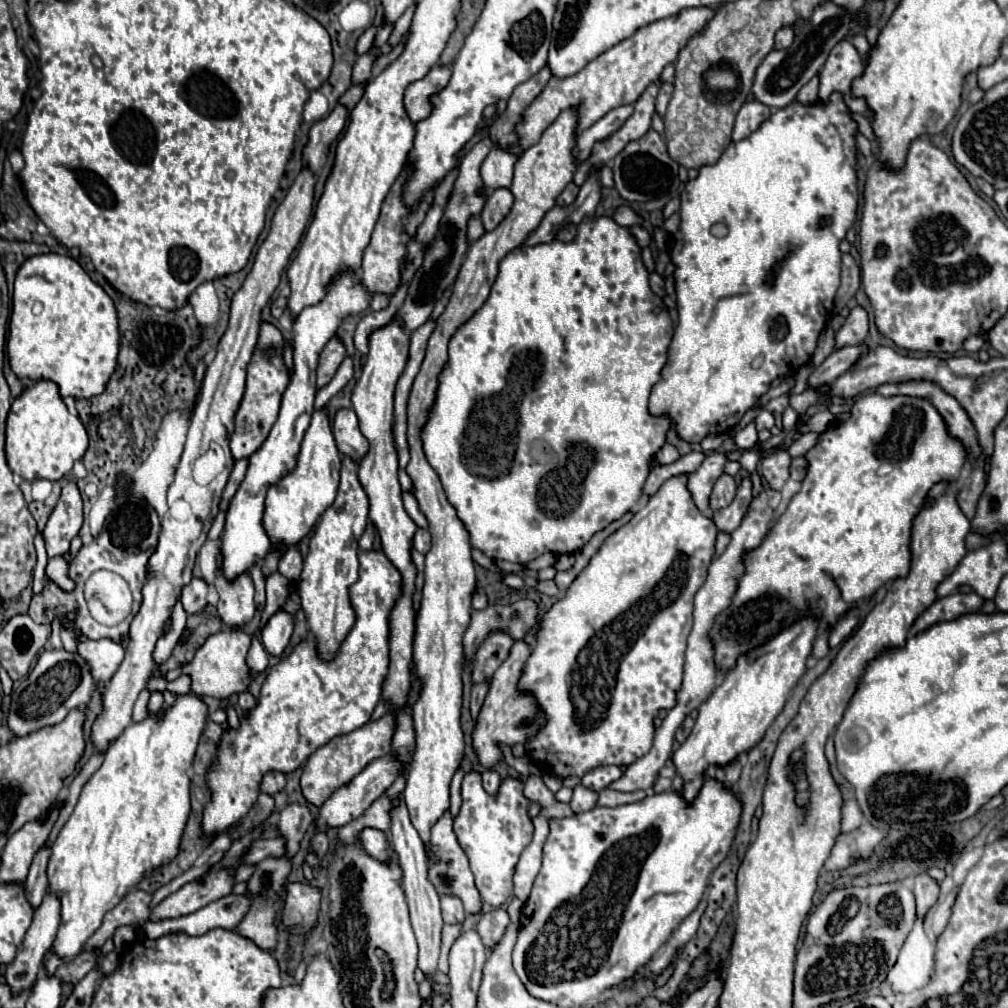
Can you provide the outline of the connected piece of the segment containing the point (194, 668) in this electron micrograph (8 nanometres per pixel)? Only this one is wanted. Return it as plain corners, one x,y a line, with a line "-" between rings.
230,629
216,635
210,635
206,643
196,651
194,661
182,667
182,673
190,675
192,679
192,693
216,699
228,699
234,693
242,693
250,685
250,671
246,665
246,653
250,649
250,635
242,629

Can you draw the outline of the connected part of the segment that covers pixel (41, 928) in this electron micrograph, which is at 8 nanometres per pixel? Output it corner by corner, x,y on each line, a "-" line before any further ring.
46,889
46,895
34,911
34,919
26,931
24,943
18,949
14,961
6,967
6,983
12,991
22,991
32,987
44,953
52,947
52,939
56,939
56,931
60,925
60,899

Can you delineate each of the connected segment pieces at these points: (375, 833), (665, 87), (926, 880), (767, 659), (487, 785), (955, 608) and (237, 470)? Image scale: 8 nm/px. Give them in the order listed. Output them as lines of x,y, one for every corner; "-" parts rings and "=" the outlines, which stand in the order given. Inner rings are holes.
364,827
364,831
360,831
360,845
364,847
364,851
368,851
368,855
380,859
380,863
388,863
388,859
392,859
394,849
390,845
390,835
386,831
=
662,83
662,87
660,87
660,93
658,93
658,97
656,97
656,113
662,117
664,113
666,113
666,107
668,107
668,101
670,101
670,97
672,97
672,85
670,83
=
918,875
914,881
914,897
916,897
916,915
922,919
928,909
936,903
940,893
938,883
928,875
=
808,617
792,627
784,627
780,635
772,635
768,643
758,647
758,655
740,655
736,665
726,671
724,681
712,691
712,695
700,705
696,723
688,739
674,751
674,765
684,777
684,799
692,801
704,781
708,765
726,765
736,759
742,751
750,751
760,743
766,729
772,725
776,715
782,711
790,689
806,671
806,659
812,653
812,641
816,637
818,619
=
486,769
484,773
482,773
482,781
484,781
484,789
488,791
488,793
496,793
498,791
498,787
500,787
500,775
498,775
498,771
494,771
494,769
=
952,593
944,599
936,599
932,603
932,607
928,607
914,621
914,625
910,627
910,635
924,631
938,621
950,621
950,619
956,619
956,617
966,615
966,613
976,613
976,611
980,611
982,603
984,603
984,599
976,593
=
240,459
240,461
234,463
234,469
232,469
232,473
230,473
230,479
228,479
226,487
224,487
224,495
222,495
222,499
220,499
220,509
222,509
222,511
228,507
230,499
234,497
238,485
242,483
242,479
244,479
244,475
246,475
246,469
248,469
248,459

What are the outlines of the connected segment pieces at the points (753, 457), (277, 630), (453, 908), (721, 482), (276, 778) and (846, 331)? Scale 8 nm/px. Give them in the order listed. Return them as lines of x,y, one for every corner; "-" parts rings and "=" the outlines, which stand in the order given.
744,451
744,455
742,455
742,459
740,459
740,463
744,465
744,469
748,469
748,473
752,473
756,467
758,467
758,461
760,461
760,457
758,457
758,453
756,451
=
276,611
262,629
262,643
270,655
282,655
294,629
294,617
286,611
=
442,895
440,897
440,905
442,905
442,919
444,919
444,923
448,923
448,925
464,923
466,913
464,913
464,907
462,907
462,903
460,903
458,897
446,897
446,895
=
722,473
720,479
714,485
714,491
712,491
712,497
710,497
710,507
712,509
722,509
722,507
730,505
734,495
736,495
736,489
738,489
738,485
736,485
734,477
=
268,771
268,773
262,777
262,781
260,781
260,791
262,791
262,793
268,793
268,795
274,795
274,793
278,793
280,789
284,789
284,785
286,785
284,773
280,773
280,771
=
856,305
850,315
846,317
846,323
836,333
836,349
844,345
858,345
868,335
868,313
862,305

